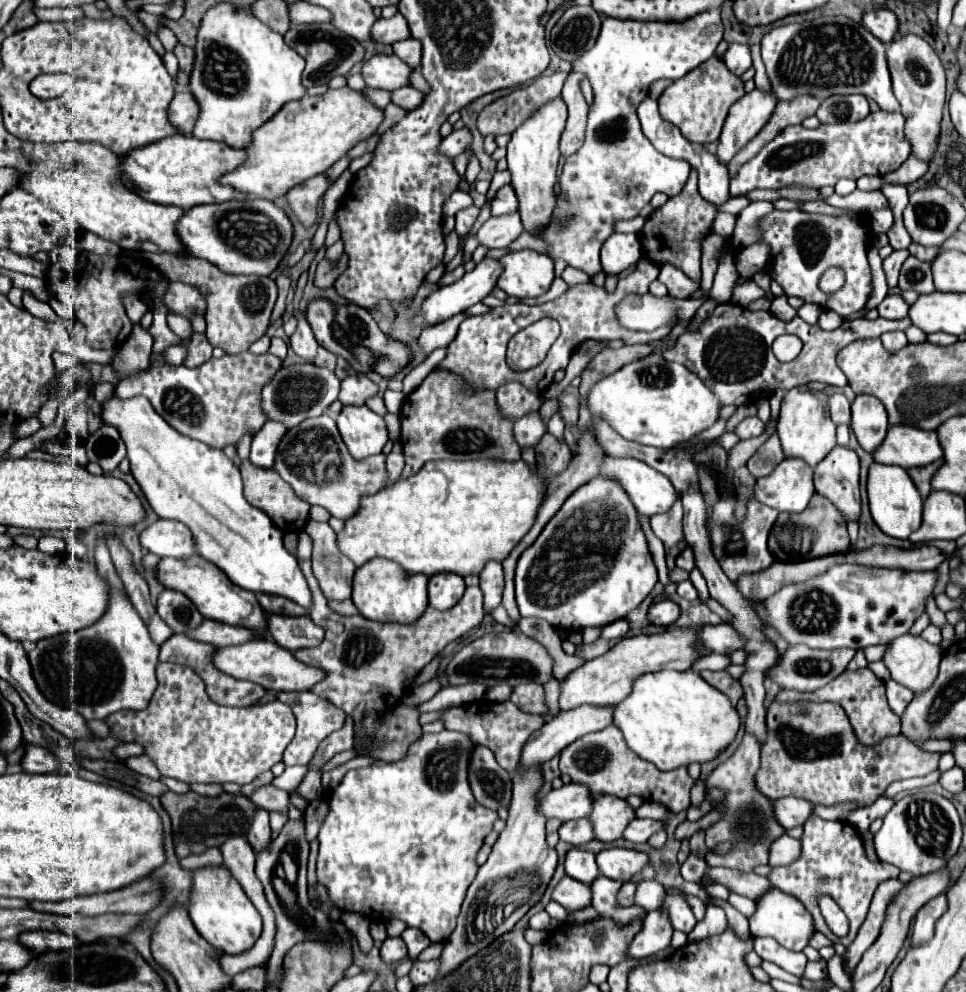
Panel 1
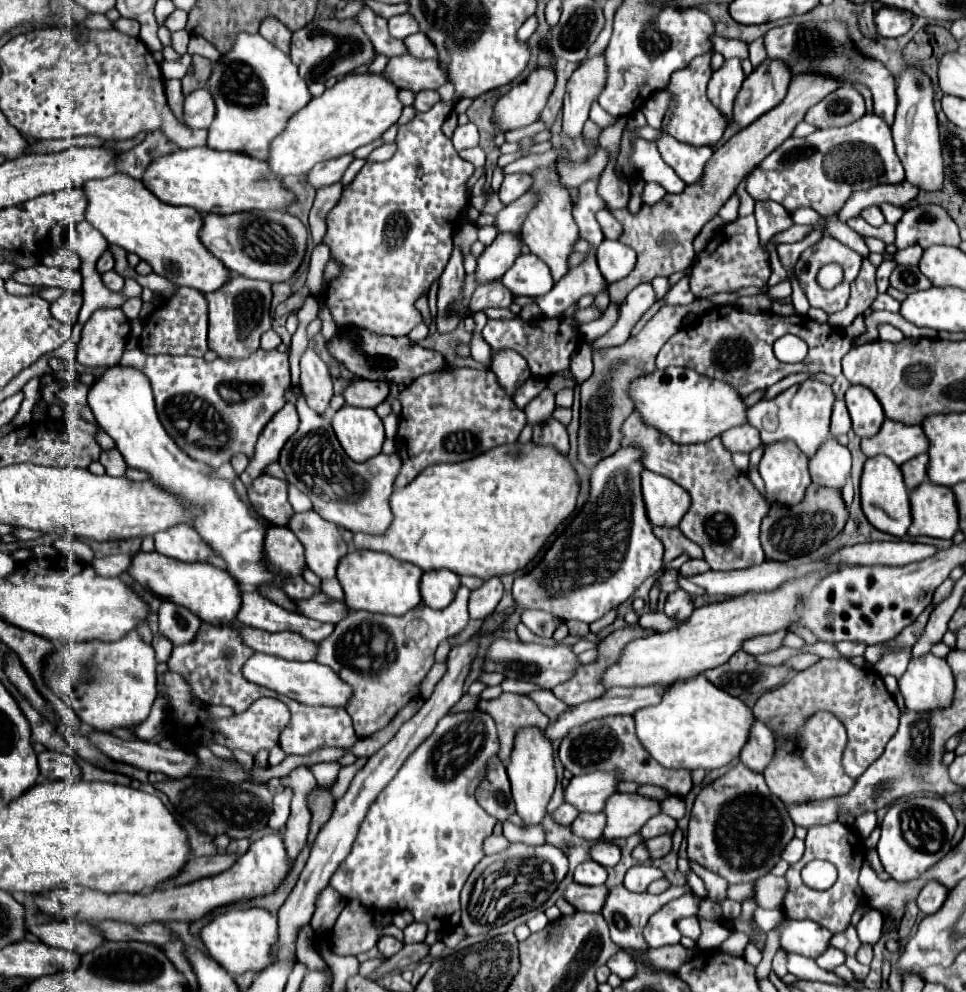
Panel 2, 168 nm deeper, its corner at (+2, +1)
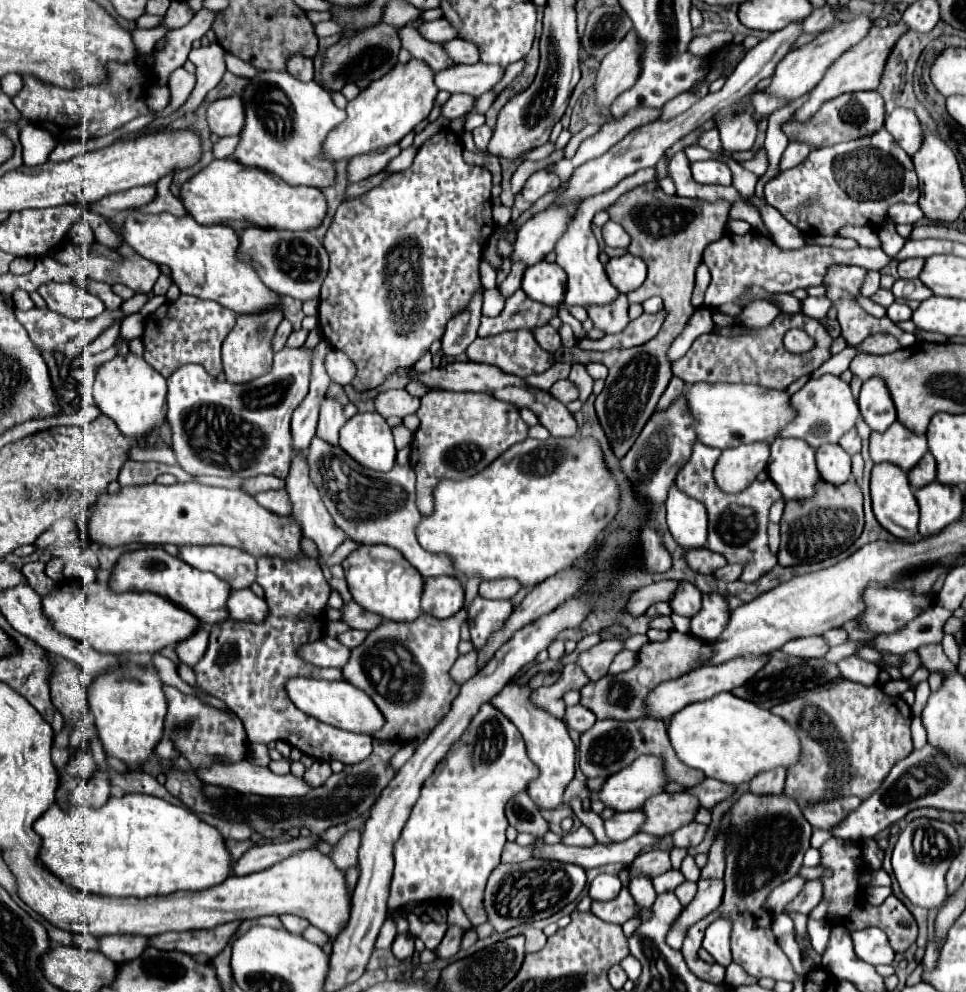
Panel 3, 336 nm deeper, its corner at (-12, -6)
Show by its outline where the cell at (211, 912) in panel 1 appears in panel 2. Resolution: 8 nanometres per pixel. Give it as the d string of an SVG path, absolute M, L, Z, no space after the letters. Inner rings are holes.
M229 906L225 912L211 918L201 928L201 940L209 954L233 976L243 972L261 972L275 960L277 946L277 918L265 908L235 908Z

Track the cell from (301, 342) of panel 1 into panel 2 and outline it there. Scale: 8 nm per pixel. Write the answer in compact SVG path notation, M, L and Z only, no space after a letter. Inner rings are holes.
M307 346L307 350L301 354L301 386L307 394L307 404L325 414L333 396L333 384L327 364L311 346Z

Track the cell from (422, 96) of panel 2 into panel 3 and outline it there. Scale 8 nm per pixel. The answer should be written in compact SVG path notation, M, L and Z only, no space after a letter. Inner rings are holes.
M455 93L451 95L451 99L443 105L443 117L445 119L457 119L463 117L465 113L473 111L475 107L475 97L473 95L465 95L465 93Z

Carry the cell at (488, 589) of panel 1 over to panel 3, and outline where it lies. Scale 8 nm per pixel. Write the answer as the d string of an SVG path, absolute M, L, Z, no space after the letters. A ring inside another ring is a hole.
M475 597L465 611L467 611L471 643L475 651L481 651L487 645L489 637L499 629L503 629L505 621L511 617L513 607L509 601L491 601Z

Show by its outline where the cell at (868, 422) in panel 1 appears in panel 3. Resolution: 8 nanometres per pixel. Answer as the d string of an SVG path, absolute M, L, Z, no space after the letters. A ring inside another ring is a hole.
M871 377L863 383L857 403L859 403L865 423L873 431L885 431L897 419L889 389L887 389L885 381L879 377Z

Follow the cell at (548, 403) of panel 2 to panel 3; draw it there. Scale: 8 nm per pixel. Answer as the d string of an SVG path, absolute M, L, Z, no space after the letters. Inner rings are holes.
M561 379L557 381L551 389L551 395L555 395L561 403L569 403L569 401L575 401L579 397L579 389L575 383L571 383L569 379Z

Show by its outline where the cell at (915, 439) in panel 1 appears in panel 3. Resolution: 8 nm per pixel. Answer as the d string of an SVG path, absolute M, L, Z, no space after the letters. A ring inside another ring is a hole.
M895 421L887 431L873 431L869 437L869 453L873 463L889 461L901 467L905 473L919 463L927 451L925 435L915 435L907 431L899 421Z

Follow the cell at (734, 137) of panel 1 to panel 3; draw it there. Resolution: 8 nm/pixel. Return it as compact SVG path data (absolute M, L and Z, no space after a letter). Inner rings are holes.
M859 13L859 15L855 15L855 19L845 21L845 23L835 23L829 31L819 33L813 41L809 41L809 43L805 43L805 45L793 49L793 51L777 65L777 71L775 71L775 75L771 77L771 85L769 85L767 93L785 99L787 105L793 103L797 97L801 97L801 95L805 95L807 91L811 91L811 89L823 79L825 71L827 71L849 47L857 45L857 43L869 33L871 25L873 25L873 21L869 19L869 15Z

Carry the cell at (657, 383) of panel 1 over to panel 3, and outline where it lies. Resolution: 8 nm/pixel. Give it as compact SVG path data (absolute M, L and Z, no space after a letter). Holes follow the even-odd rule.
M693 383L685 389L685 399L693 415L697 439L707 447L729 449L745 443L773 441L783 427L795 417L791 395L787 391L767 389L761 385L733 385L733 383Z

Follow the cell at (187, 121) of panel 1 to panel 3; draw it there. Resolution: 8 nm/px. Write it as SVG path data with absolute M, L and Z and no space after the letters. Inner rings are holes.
M239 95L217 99L207 107L207 123L211 133L219 137L225 135L239 135L245 125L245 107Z

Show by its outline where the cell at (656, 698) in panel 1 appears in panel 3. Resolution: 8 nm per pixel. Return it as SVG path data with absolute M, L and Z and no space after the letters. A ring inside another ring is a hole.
M719 693L707 701L687 705L673 715L667 733L677 757L685 765L701 769L705 777L731 785L749 783L755 775L769 769L789 769L801 757L799 735L785 719L733 693Z

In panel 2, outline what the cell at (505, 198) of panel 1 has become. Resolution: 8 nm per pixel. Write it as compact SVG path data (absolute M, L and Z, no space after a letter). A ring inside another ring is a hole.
M509 174L509 176L505 176L505 180L501 184L499 200L503 204L511 204L519 196L523 196L527 188L529 188L529 176L527 174Z

